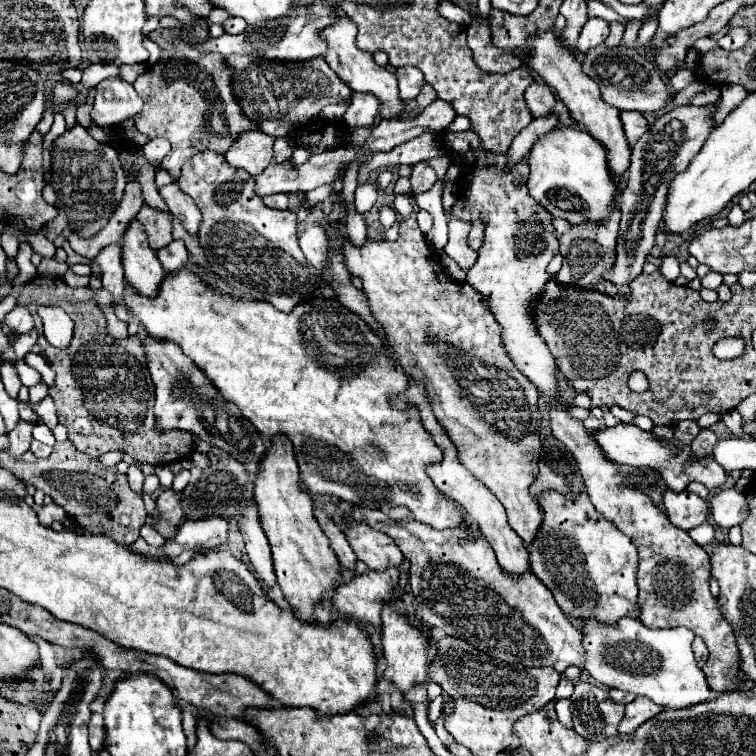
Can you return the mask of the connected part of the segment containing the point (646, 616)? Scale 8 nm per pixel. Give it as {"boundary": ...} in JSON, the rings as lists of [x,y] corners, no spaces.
{"boundary":[[[551,400],[551,430],[557,440],[561,440],[567,450],[573,452],[583,482],[587,486],[589,500],[601,516],[611,520],[625,536],[629,536],[639,552],[637,584],[639,584],[639,606],[643,610],[641,622],[649,628],[677,628],[685,626],[701,636],[709,648],[709,660],[703,666],[707,682],[715,696],[741,690],[747,682],[741,672],[741,656],[737,652],[735,632],[723,618],[717,598],[709,592],[709,554],[683,530],[675,528],[667,516],[651,502],[647,494],[637,490],[629,478],[623,478],[609,462],[601,448],[593,442],[591,434],[583,428],[581,420],[571,418],[559,400]]]}

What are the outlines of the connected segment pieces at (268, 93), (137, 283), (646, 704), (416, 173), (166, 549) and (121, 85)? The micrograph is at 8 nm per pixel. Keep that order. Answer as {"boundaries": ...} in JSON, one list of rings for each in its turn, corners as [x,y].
{"boundaries":[[[[259,54],[225,56],[227,64],[233,66],[233,90],[241,102],[247,118],[255,120],[265,134],[285,136],[291,128],[301,128],[317,120],[317,114],[327,104],[349,104],[353,90],[329,68],[319,56],[305,62],[277,62],[267,60]]],[[[131,220],[119,244],[121,244],[121,262],[123,262],[123,268],[125,268],[125,280],[131,286],[135,286],[141,294],[153,296],[159,288],[159,282],[165,276],[165,270],[163,270],[161,262],[157,260],[155,250],[149,248],[149,238],[145,236],[145,228],[141,228],[141,224],[137,220]]],[[[637,696],[633,702],[629,702],[625,706],[625,718],[619,724],[619,732],[621,734],[629,734],[629,732],[637,730],[641,724],[645,724],[647,720],[651,720],[661,710],[663,708],[659,708],[657,704],[653,704],[649,698]]],[[[425,162],[415,164],[413,174],[411,174],[411,196],[415,198],[417,194],[427,192],[435,180],[437,180],[437,176],[435,176],[433,168],[429,168]]],[[[211,517],[201,522],[183,522],[177,528],[177,536],[173,540],[165,540],[161,546],[161,554],[165,558],[177,556],[183,550],[215,550],[219,548],[229,534],[229,522],[221,517]]],[[[107,78],[97,86],[91,118],[101,126],[115,126],[121,120],[137,116],[141,108],[143,100],[129,82],[121,78]]]]}

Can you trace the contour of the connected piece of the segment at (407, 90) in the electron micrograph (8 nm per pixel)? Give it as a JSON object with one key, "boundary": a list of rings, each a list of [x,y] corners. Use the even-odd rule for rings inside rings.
{"boundary":[[[415,66],[399,68],[395,74],[397,74],[397,80],[399,80],[399,96],[401,96],[401,100],[403,102],[413,100],[423,88],[423,74]]]}

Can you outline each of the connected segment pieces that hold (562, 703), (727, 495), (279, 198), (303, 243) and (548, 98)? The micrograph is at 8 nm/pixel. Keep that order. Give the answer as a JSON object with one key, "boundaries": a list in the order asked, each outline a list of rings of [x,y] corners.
{"boundaries":[[[[569,698],[559,700],[559,702],[555,704],[555,710],[557,710],[557,716],[559,716],[561,724],[571,726],[571,718],[573,718],[573,714],[571,714],[571,700],[569,700]]],[[[730,476],[727,477],[723,488],[731,488],[731,490],[719,490],[713,498],[711,498],[711,514],[713,520],[723,526],[723,528],[733,528],[739,526],[745,516],[749,516],[747,504],[745,504],[745,496],[741,492],[737,492],[734,487],[736,481]]],[[[273,194],[273,196],[265,196],[265,198],[263,198],[263,202],[265,202],[265,206],[277,208],[277,210],[287,210],[287,208],[289,208],[287,194]]],[[[309,226],[301,232],[299,236],[299,246],[305,254],[305,258],[309,260],[309,264],[313,268],[317,268],[319,272],[329,270],[329,258],[327,258],[327,232],[325,230],[317,230],[315,226]]],[[[537,82],[527,88],[525,100],[527,100],[527,106],[529,106],[529,110],[535,118],[551,116],[553,114],[553,104],[557,102],[553,90],[547,84],[537,84]]]]}

